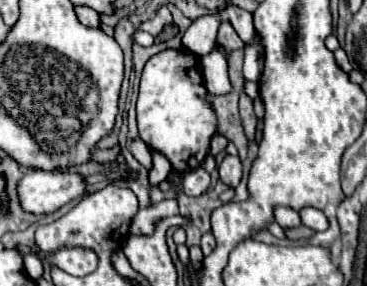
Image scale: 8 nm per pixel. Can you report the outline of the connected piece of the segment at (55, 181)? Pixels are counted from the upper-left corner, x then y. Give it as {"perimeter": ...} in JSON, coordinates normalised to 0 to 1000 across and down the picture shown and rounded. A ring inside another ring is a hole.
{"perimeter":[[[79,594],[46,636],[52,713],[79,748],[139,748],[232,671],[232,629],[172,594]]]}

